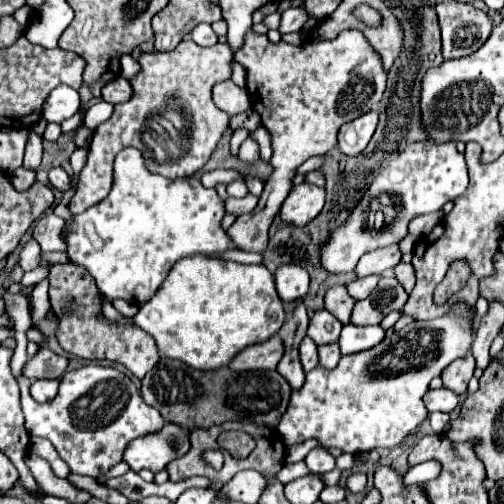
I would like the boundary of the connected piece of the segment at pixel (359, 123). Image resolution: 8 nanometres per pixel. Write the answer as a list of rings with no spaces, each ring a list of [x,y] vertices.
[[[370,111],[366,115],[360,115],[360,119],[354,119],[344,127],[340,127],[340,135],[338,135],[340,151],[350,157],[362,153],[368,141],[372,139],[376,125],[378,125],[378,113]]]

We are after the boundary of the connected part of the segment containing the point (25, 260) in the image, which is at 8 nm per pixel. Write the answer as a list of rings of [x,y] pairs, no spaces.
[[[30,239],[30,241],[24,245],[22,253],[20,253],[20,267],[22,267],[24,271],[32,271],[32,269],[36,269],[36,267],[40,267],[40,265],[42,265],[40,245],[36,243],[36,239]]]

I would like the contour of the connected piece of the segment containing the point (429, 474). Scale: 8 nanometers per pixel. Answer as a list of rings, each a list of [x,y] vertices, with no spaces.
[[[426,461],[426,463],[420,463],[416,467],[412,467],[402,483],[404,485],[414,485],[414,483],[424,483],[424,481],[430,481],[430,479],[436,479],[436,475],[440,473],[440,463],[438,461]]]

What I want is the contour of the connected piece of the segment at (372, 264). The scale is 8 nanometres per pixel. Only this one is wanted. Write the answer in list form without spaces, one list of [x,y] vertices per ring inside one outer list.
[[[390,245],[390,247],[384,247],[384,249],[376,249],[376,251],[364,255],[358,261],[354,273],[356,273],[356,277],[368,277],[368,275],[384,273],[388,269],[394,269],[400,263],[400,257],[402,257],[402,253],[400,253],[398,245]]]

